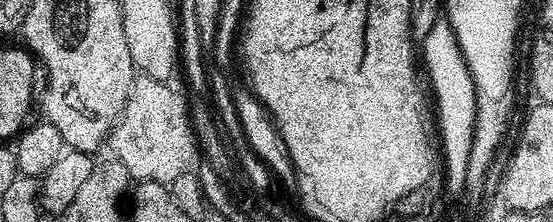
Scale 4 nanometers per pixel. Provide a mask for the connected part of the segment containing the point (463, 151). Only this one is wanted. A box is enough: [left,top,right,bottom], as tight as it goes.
[420,17,475,182]

